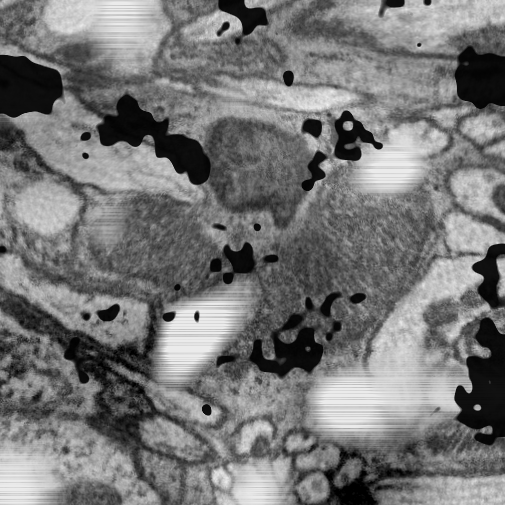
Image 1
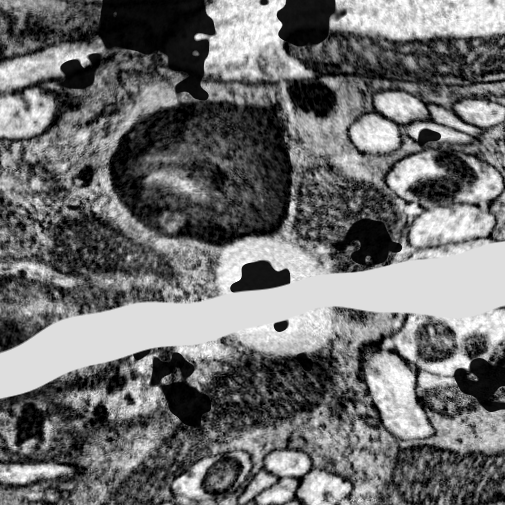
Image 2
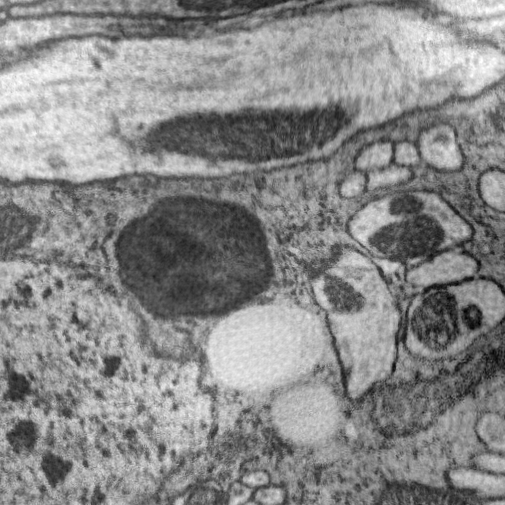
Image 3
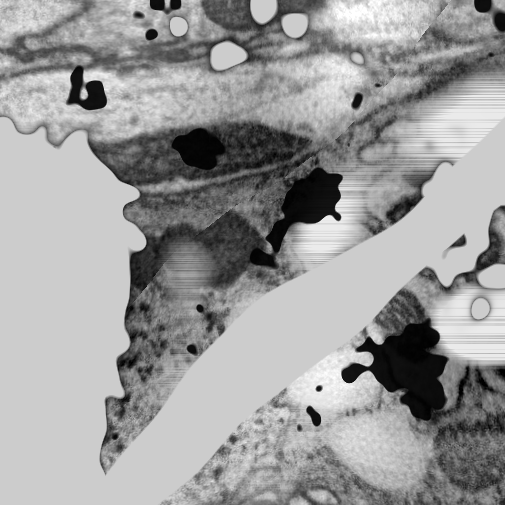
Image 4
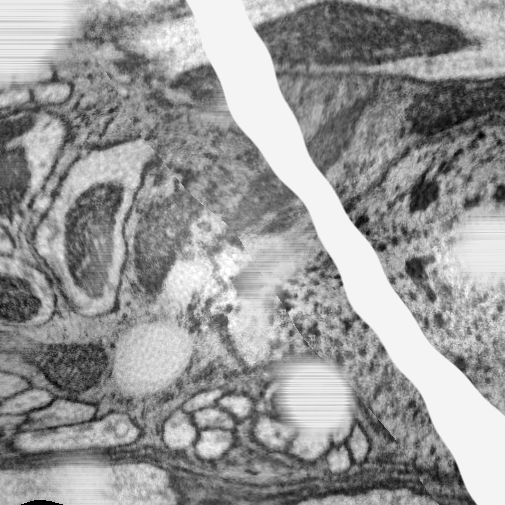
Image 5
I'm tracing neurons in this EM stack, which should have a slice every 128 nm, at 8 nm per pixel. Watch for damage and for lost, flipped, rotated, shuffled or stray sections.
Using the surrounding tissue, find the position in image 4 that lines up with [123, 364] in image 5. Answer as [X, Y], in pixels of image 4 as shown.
[413, 456]

